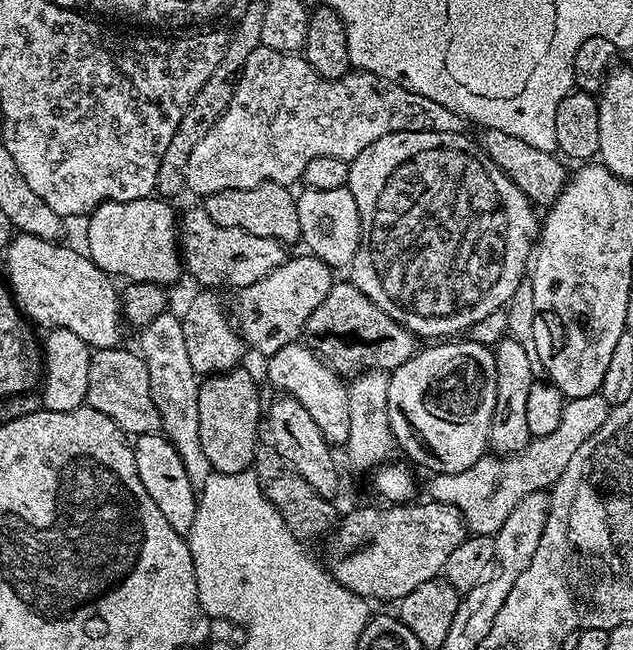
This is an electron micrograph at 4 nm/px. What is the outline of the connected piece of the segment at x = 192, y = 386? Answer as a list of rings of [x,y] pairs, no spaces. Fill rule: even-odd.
[[[166,311],[154,318],[150,326],[139,329],[138,355],[144,359],[146,374],[150,374],[150,398],[154,400],[154,406],[160,415],[163,435],[168,437],[174,450],[178,450],[178,458],[182,458],[182,466],[186,466],[186,474],[192,485],[203,486],[213,470],[206,460],[198,436],[198,394],[201,381],[194,366],[190,366],[190,358],[186,354],[180,316],[172,315],[171,311]]]

